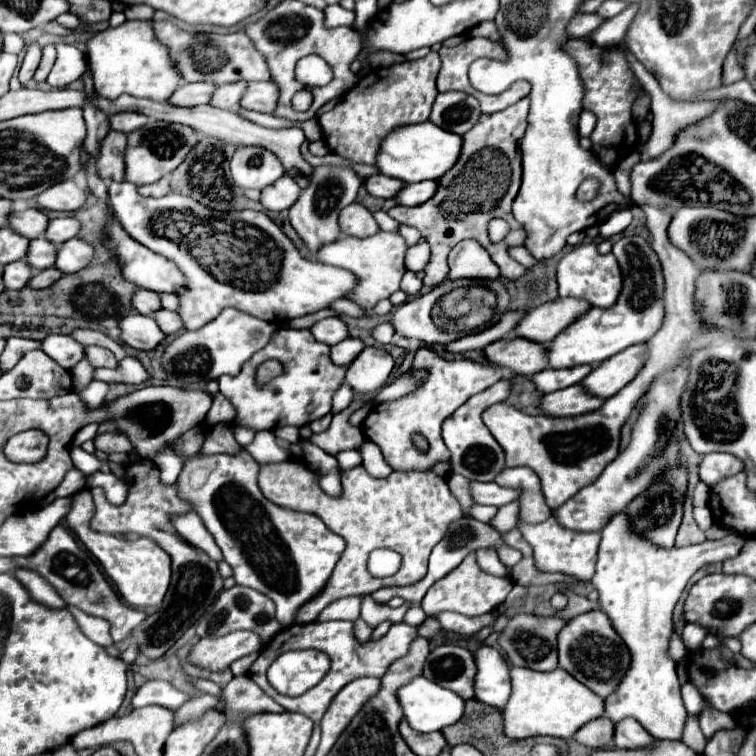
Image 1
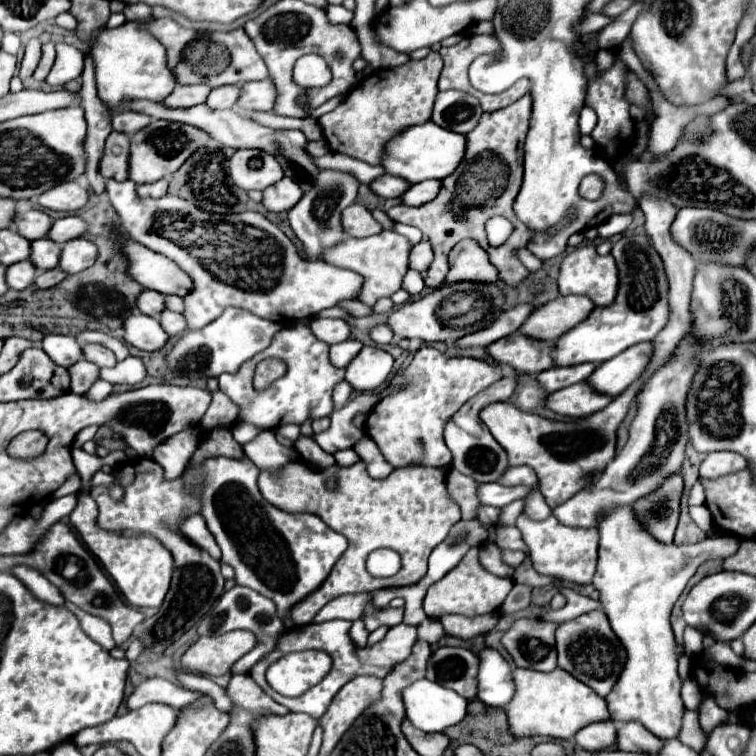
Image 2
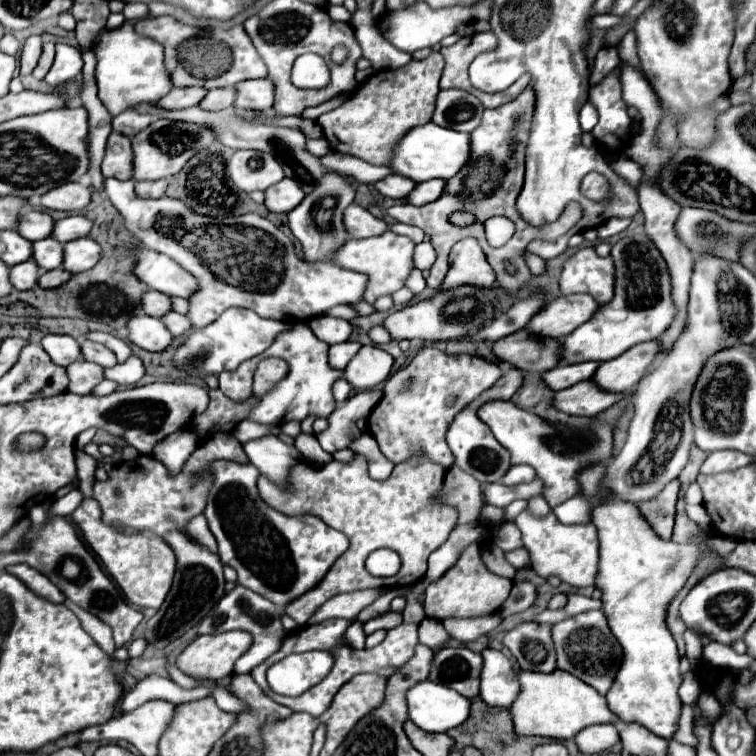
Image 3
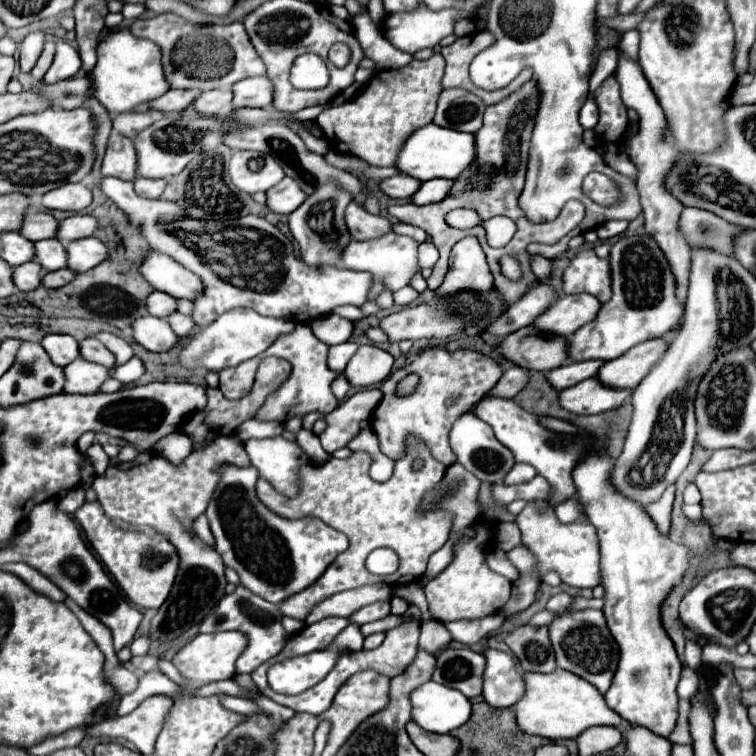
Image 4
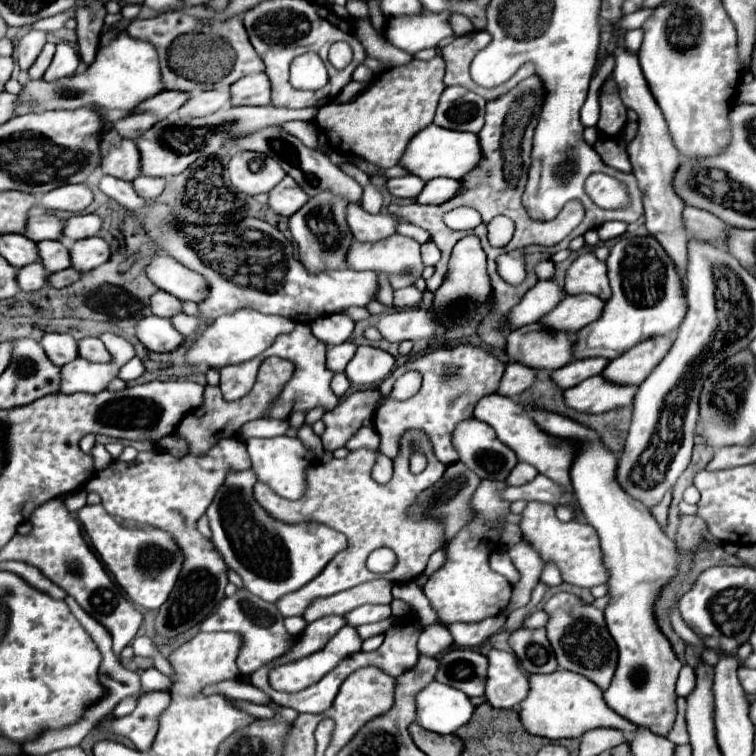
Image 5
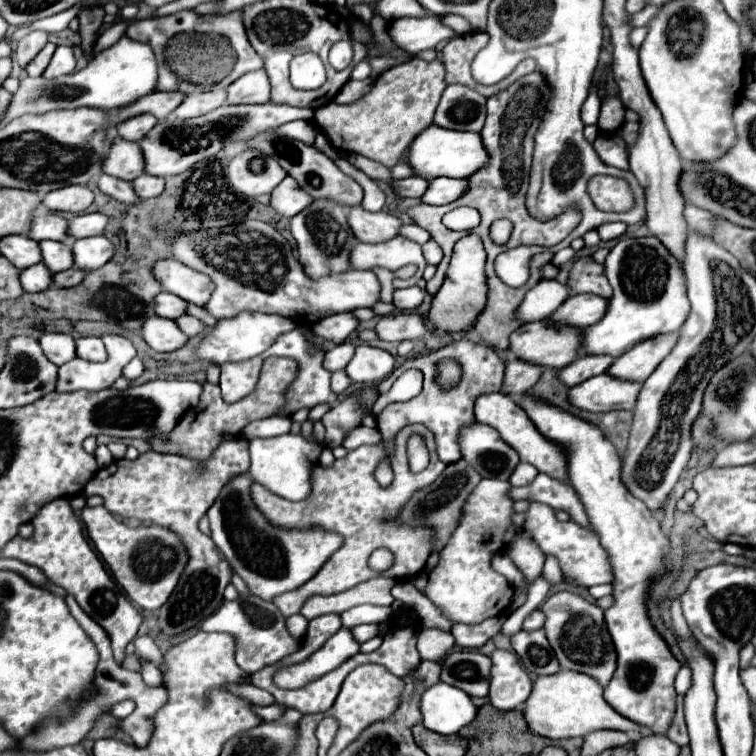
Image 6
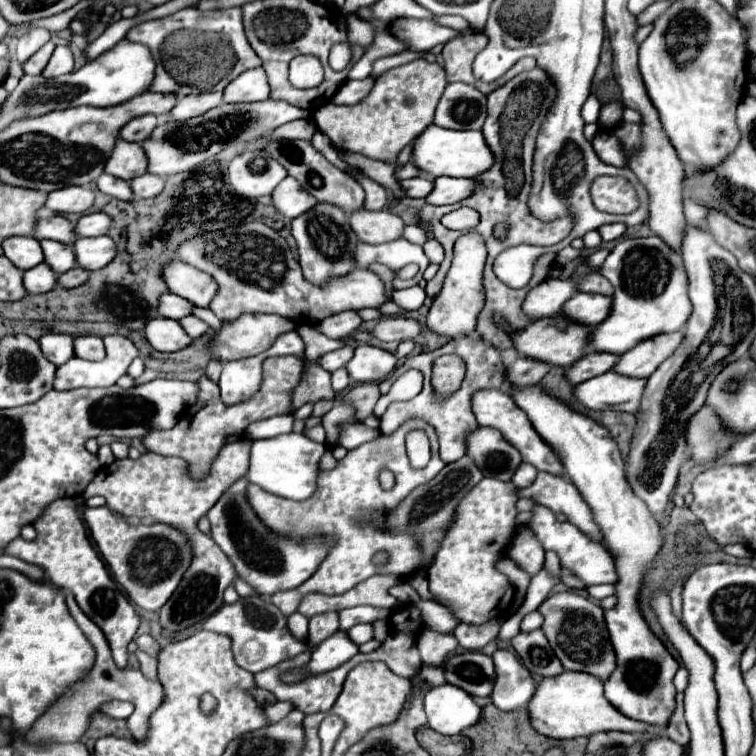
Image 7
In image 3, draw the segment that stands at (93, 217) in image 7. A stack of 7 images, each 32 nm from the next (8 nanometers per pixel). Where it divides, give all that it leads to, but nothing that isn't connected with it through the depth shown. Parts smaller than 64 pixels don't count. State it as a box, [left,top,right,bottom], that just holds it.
[52,216,92,244]

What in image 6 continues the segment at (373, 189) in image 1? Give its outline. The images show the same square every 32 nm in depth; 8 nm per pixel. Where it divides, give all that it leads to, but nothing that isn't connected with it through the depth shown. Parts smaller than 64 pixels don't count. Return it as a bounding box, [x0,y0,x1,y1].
[390,176,428,198]

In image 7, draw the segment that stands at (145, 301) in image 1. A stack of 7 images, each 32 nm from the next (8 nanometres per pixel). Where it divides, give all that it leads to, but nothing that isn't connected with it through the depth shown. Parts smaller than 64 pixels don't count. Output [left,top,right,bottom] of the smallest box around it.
[158,292,192,318]

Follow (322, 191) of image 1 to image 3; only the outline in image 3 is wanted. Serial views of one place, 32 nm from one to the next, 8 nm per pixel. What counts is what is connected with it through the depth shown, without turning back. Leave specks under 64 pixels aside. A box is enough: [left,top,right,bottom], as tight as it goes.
[288,172,356,262]

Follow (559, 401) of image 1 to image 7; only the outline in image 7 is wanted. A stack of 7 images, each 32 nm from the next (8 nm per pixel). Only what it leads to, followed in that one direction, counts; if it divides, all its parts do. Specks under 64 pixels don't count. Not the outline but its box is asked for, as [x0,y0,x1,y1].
[574,372,646,412]

